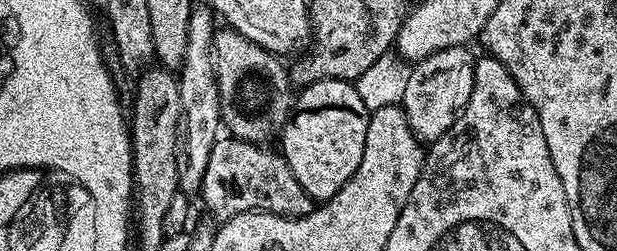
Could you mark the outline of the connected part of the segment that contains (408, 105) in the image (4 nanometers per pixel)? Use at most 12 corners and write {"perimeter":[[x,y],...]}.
{"perimeter":[[470,48],[414,62],[401,108],[420,138],[449,131],[469,103]]}

